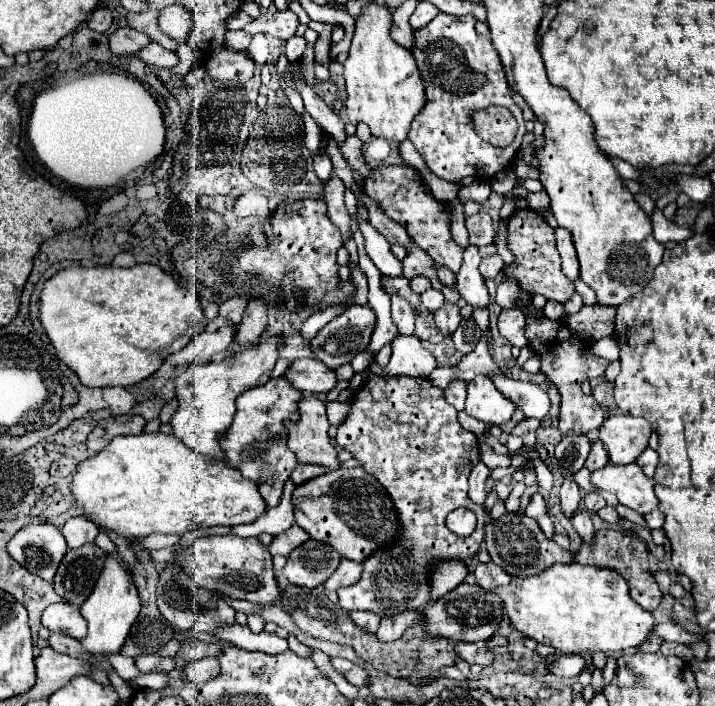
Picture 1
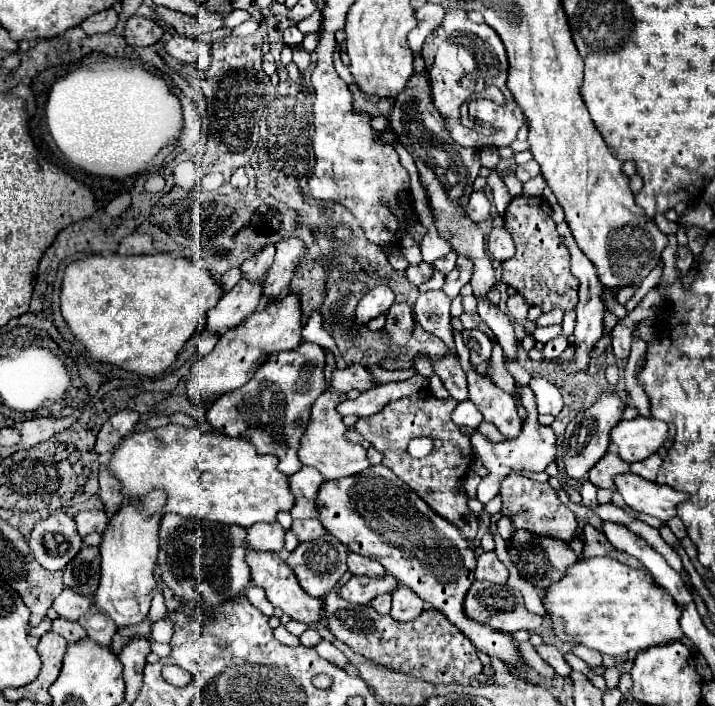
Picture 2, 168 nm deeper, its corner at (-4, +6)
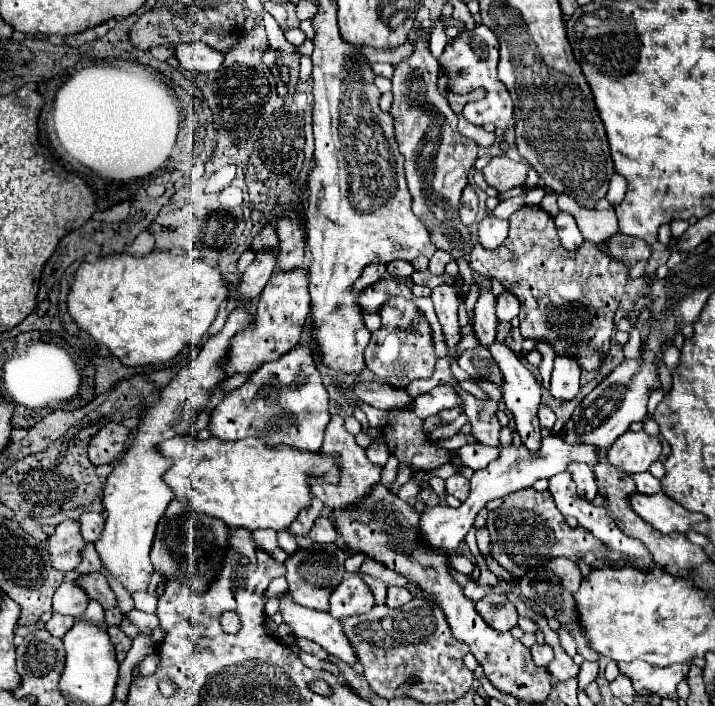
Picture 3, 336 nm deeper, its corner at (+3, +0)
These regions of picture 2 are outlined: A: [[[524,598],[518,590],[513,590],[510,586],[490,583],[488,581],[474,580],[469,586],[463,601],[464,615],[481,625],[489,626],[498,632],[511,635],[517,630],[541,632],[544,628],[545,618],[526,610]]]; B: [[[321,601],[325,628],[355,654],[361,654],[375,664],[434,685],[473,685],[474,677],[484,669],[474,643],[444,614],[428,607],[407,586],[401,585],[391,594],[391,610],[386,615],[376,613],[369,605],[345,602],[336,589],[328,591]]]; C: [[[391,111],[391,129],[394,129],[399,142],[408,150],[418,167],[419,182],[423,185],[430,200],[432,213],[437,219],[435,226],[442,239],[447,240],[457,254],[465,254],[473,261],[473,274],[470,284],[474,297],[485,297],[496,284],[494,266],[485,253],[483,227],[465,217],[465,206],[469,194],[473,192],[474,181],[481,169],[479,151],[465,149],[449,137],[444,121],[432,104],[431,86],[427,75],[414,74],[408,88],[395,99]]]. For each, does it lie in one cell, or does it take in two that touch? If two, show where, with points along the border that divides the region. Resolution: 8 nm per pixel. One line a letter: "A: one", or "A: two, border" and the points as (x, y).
A: one
B: two, border (428, 608), (414, 620), (409, 621), (398, 621), (392, 618), (390, 614)
C: one

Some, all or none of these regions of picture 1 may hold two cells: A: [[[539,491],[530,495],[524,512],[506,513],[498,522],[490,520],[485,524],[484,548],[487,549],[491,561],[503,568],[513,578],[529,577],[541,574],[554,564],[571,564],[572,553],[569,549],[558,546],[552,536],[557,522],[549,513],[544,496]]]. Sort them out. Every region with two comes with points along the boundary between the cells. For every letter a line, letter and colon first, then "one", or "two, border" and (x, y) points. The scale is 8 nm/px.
A: two, border (522, 513), (529, 516), (539, 529), (551, 539)

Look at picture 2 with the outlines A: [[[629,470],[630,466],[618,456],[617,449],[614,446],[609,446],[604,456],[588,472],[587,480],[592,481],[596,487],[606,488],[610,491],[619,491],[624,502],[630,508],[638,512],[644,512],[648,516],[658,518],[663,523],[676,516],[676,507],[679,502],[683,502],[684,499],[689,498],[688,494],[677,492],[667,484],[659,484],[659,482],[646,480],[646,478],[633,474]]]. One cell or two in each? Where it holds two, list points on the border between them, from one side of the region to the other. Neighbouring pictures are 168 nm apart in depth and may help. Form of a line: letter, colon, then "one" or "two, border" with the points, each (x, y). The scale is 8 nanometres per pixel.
A: two, border (628, 472), (618, 473), (612, 479), (615, 489)

